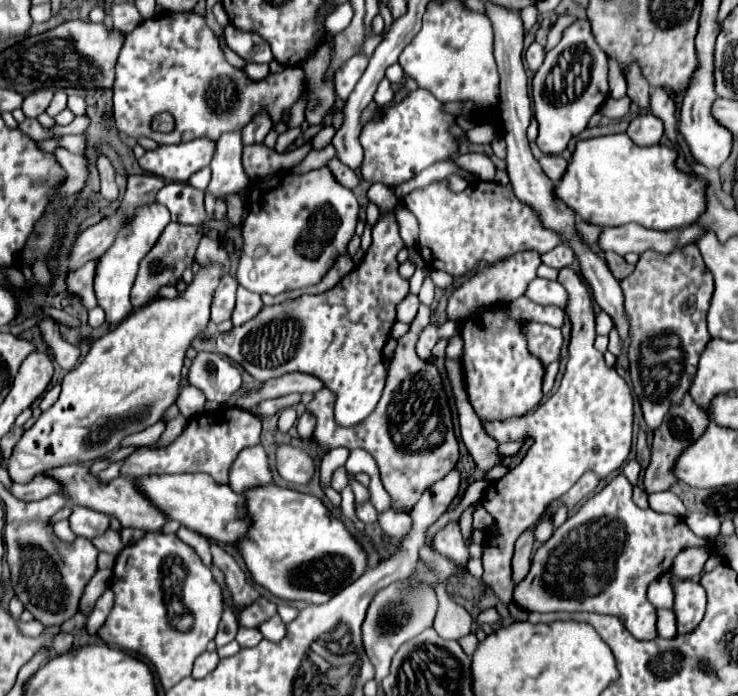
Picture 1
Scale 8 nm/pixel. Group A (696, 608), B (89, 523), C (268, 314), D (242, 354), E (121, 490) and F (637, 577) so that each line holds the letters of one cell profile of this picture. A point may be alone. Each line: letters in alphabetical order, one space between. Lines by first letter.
A
B
C D
E
F

